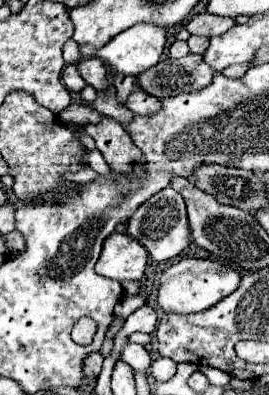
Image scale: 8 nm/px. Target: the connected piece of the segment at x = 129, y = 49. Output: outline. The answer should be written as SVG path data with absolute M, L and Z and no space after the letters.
M136 24L114 36L96 56L112 74L138 76L160 62L166 44L166 30L154 24Z

